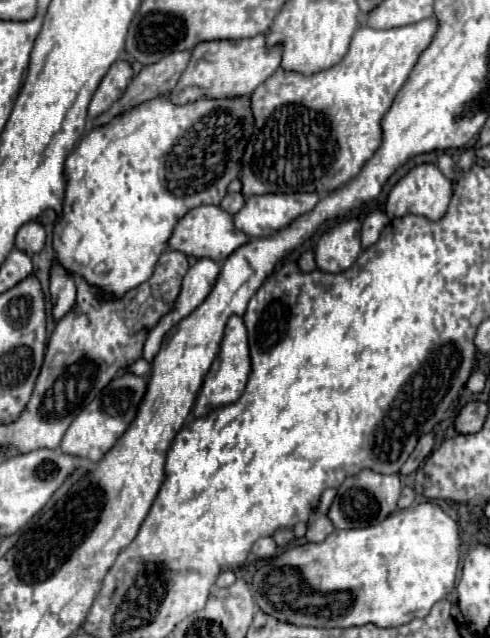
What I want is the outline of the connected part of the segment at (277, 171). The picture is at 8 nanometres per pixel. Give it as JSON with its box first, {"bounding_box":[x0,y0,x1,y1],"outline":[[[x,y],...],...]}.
{"bounding_box":[243,18,437,194],"outline":[[[437,18],[421,20],[409,26],[391,30],[373,30],[361,26],[349,46],[345,58],[321,72],[311,76],[289,72],[279,68],[269,80],[265,80],[253,92],[253,114],[255,132],[243,156],[243,194],[267,194],[267,192],[319,192],[329,194],[355,178],[363,164],[379,150],[383,140],[381,120],[391,108],[395,94],[409,78],[419,54],[431,44],[437,32]]]}

